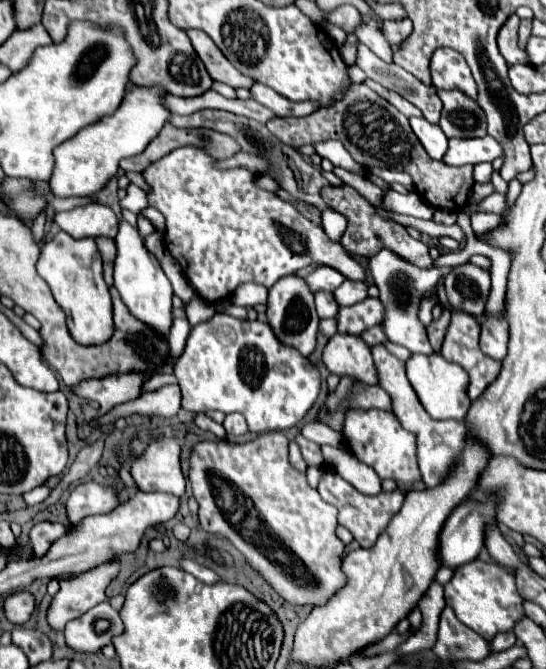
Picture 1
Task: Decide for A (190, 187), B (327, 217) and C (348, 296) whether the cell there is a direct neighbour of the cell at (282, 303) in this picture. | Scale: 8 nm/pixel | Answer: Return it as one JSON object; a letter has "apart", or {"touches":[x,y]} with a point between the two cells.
{"A":{"touches":[281,279]},"B":"apart","C":"apart"}

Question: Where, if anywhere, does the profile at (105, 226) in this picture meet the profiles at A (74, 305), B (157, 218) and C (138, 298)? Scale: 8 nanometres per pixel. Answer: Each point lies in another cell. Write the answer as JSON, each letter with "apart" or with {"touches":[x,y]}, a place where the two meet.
{"A":{"touches":[75,237]},"B":"apart","C":{"touches":[117,230]}}

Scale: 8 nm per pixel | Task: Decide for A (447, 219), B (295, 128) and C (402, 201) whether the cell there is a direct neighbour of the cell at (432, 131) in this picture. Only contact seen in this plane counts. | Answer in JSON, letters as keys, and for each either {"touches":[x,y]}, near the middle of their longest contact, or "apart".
{"A":"apart","B":{"touches":[421,143]},"C":"apart"}

